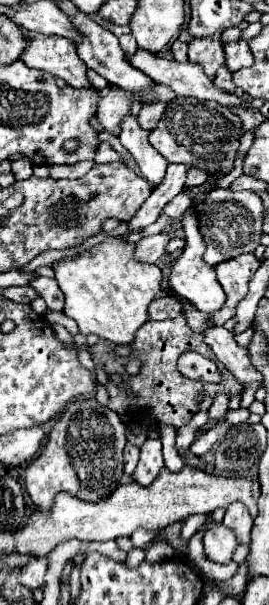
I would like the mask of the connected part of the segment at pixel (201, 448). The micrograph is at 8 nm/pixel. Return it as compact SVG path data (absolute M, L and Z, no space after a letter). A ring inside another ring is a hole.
M217 423L213 429L209 429L209 431L201 433L201 435L197 435L195 443L190 446L191 453L195 453L195 455L203 455L203 453L207 453L207 451L211 449L211 445L213 445L215 441L219 441L219 437L221 437L221 429L223 429L223 435L225 435L225 431L229 429L229 425L221 425L221 423Z

